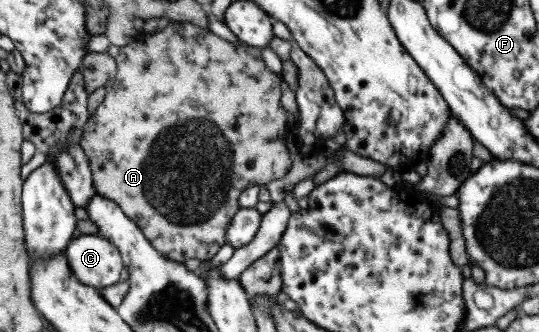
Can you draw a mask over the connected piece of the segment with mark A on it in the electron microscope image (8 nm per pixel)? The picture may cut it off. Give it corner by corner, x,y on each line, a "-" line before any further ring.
170,21
167,27
160,31
156,31
150,34
140,34
135,39
130,41
130,44
120,48
120,53
118,57
114,59
117,63
116,67
116,78
115,83
112,87
112,91
106,93
105,98
100,103
98,108
96,108
96,112
90,113
92,115
89,116
88,121
86,122
84,131
82,132
82,137
78,143
86,153
88,157
88,161
91,167
91,172
93,175
93,184
96,187
96,193
98,195
104,196
108,199
111,199
113,202
116,202
121,210
133,221
137,223
137,226
143,231
143,234
146,236
146,239
152,244
152,247
155,247
161,254
163,254
166,259
171,259
175,262
183,262
186,263
190,259
199,259
202,263
205,260
212,259
218,250
227,243
226,241
226,232
228,223
235,216
236,208
239,203
240,194
248,187
252,185
256,186
266,186
270,181
274,181
274,179
280,179
284,177
288,173
288,170
291,168
292,160
291,155
289,154
289,150
287,149
286,139
284,137
286,132
286,111
284,107
280,103
280,97
282,97
282,92
280,90
280,82
281,75
276,75
276,73
272,73
266,64
264,64
264,60
262,60
262,55
260,49
251,49
246,47
244,44
241,45
233,45
230,41
226,41
226,39
222,39
222,37
217,37
212,33
209,29
204,29
202,27
192,25
189,22
180,22
180,21

